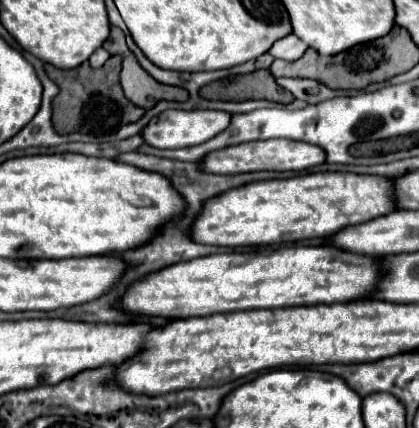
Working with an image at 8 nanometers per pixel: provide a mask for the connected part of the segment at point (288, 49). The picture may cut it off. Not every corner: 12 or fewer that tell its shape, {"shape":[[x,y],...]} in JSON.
{"shape":[[294,33],[278,39],[270,47],[276,59],[296,61],[308,45]]}

